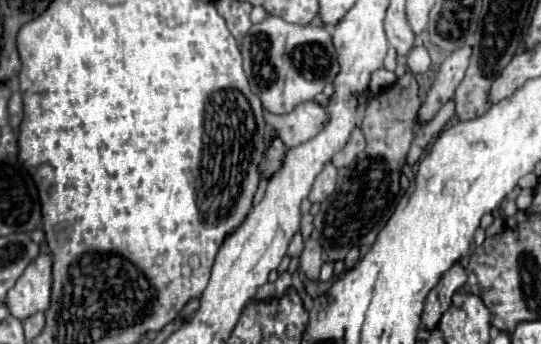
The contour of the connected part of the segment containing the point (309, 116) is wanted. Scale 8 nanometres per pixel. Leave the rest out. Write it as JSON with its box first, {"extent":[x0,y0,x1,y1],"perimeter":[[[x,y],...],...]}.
{"extent":[264,100,328,148],"perimeter":[[[316,100],[302,102],[296,106],[296,110],[288,114],[268,114],[264,112],[264,120],[278,130],[282,142],[288,148],[294,148],[310,138],[314,138],[322,128],[324,122],[328,122],[328,112],[324,106],[320,106]]]}

